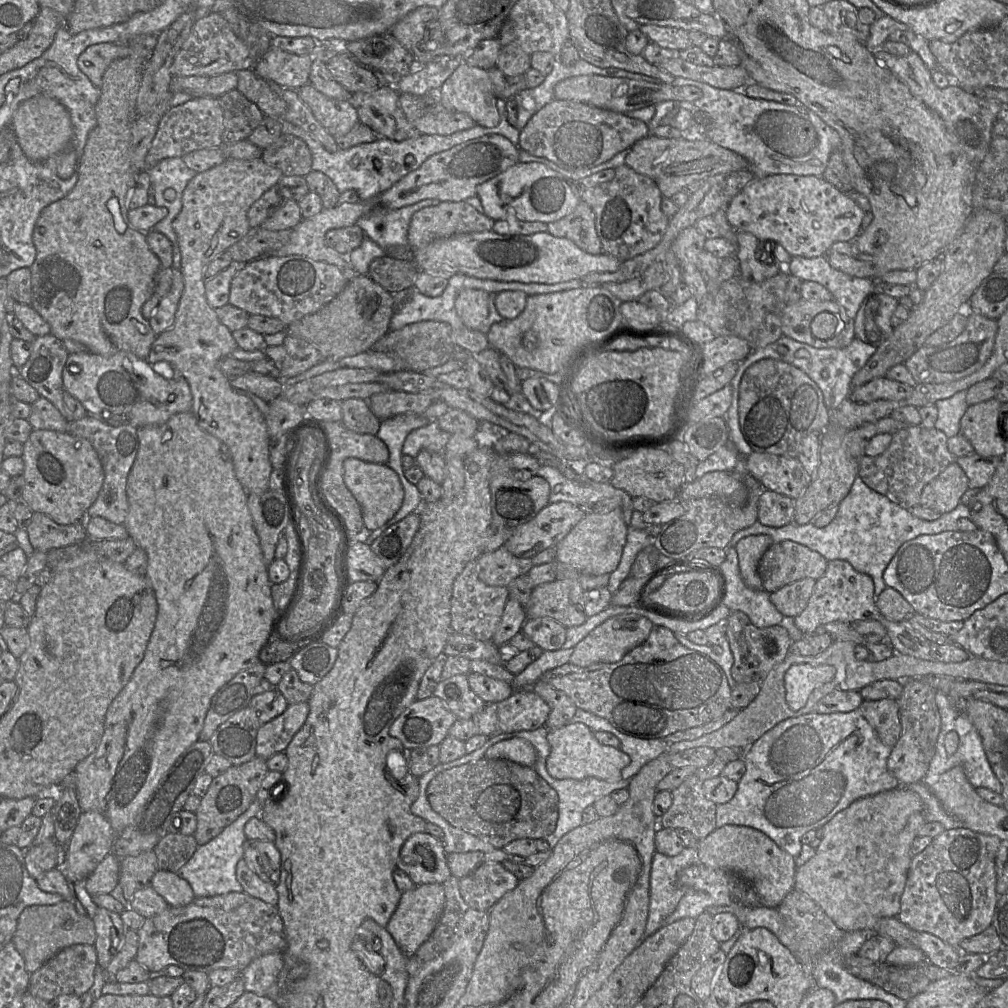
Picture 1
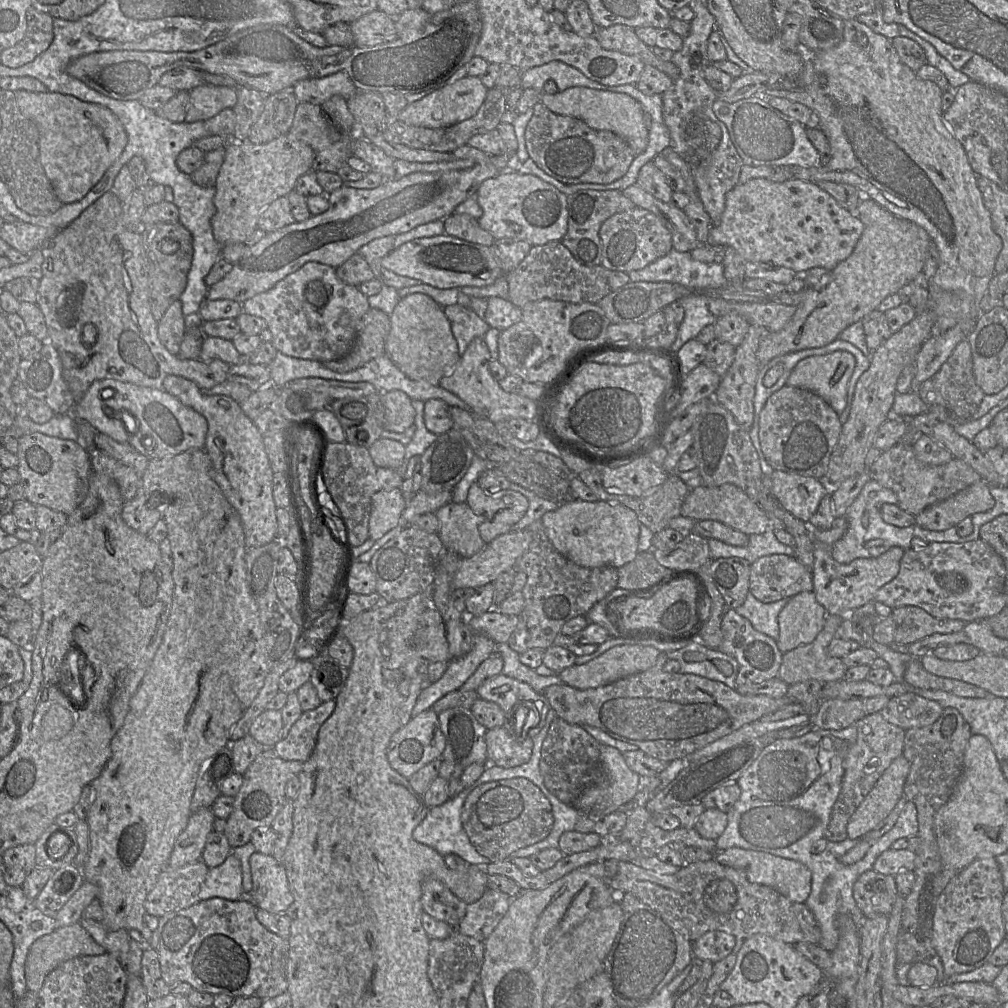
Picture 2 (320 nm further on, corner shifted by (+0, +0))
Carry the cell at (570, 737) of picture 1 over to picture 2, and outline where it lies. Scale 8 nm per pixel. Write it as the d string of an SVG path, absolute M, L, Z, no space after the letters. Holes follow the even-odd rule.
M601 744L599 778L582 792L573 807L582 815L592 817L595 822L595 817L619 810L622 805L632 801L639 791L639 784L640 776L628 767L623 753L612 746Z

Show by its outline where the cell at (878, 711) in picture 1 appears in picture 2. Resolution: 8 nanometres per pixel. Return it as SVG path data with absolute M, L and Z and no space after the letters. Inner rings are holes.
M881 713L867 715L855 725L858 737L843 761L844 776L841 791L833 806L830 821L824 834L824 838L831 842L842 842L848 838L849 819L875 786L883 772L897 757L903 755L905 730L886 721Z

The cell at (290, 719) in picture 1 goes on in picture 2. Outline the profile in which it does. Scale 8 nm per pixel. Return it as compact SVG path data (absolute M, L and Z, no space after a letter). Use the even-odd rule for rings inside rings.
M336 701L322 702L317 708L302 712L288 735L275 744L273 750L283 760L306 762L312 755L322 724L331 716Z

